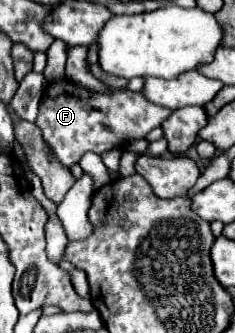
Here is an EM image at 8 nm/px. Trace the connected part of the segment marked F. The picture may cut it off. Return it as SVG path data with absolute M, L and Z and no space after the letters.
M60 80L46 86L34 124L42 130L42 138L54 160L70 168L72 164L78 164L86 152L100 156L112 148L124 148L132 140L144 138L152 128L160 126L168 114L170 110L148 102L142 92L118 88L94 92L70 80Z

